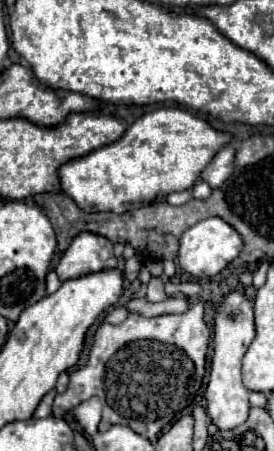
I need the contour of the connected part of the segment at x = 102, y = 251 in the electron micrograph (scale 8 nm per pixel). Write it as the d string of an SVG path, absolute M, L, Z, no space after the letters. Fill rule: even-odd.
M86 231L76 235L56 267L58 279L60 281L78 279L88 273L98 273L116 267L116 257L112 249L114 245L102 235Z

